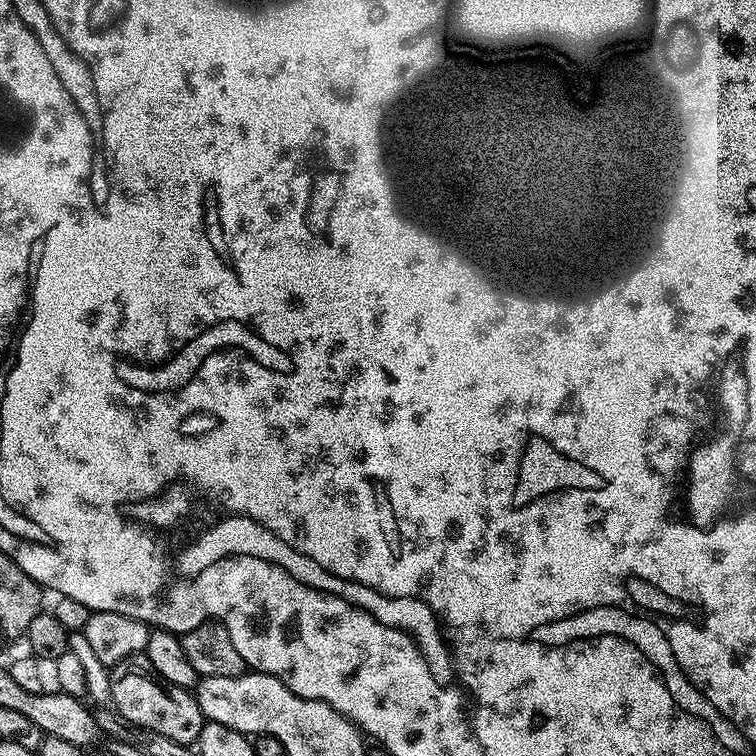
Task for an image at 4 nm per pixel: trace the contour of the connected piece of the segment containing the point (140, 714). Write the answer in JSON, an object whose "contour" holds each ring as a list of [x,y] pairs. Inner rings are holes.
{"contour":[[[143,654],[111,665],[110,671],[110,689],[113,691],[111,703],[119,715],[132,724],[154,730],[154,734],[174,738],[174,742],[195,745],[206,721],[195,695],[189,689],[166,682],[166,678],[162,678],[162,674],[150,666],[150,658]]]}

